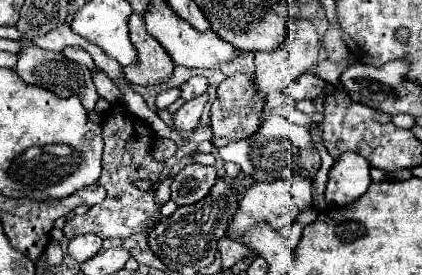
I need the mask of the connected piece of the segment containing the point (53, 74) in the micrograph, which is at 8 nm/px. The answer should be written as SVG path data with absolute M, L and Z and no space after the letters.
M30 46L26 50L20 50L16 72L26 84L34 84L34 86L46 88L46 90L50 90L50 92L54 92L58 96L66 96L66 98L68 96L78 96L86 110L94 110L96 108L98 92L96 92L96 86L92 82L90 70L86 66L82 66L82 64L76 64L76 62L68 60L62 52L44 50L44 48L38 48L38 46Z

